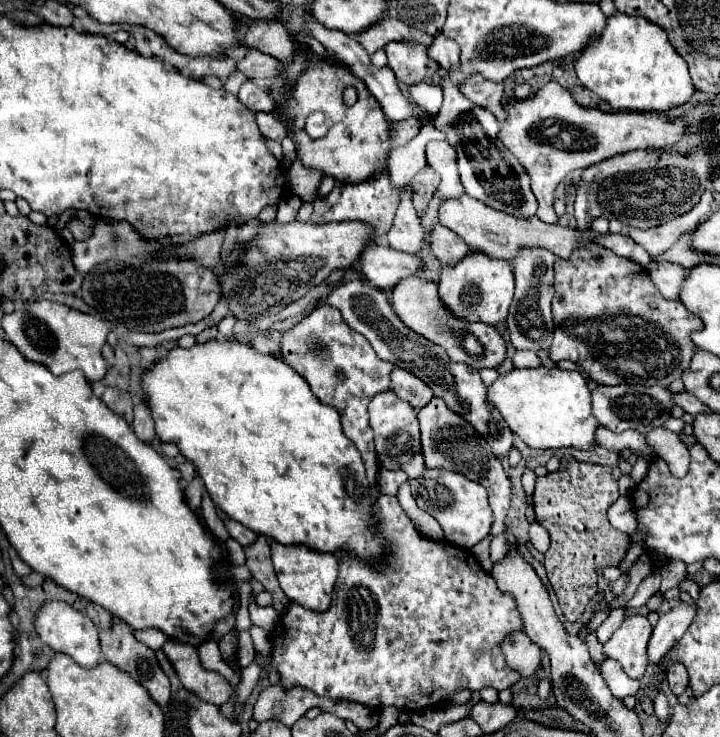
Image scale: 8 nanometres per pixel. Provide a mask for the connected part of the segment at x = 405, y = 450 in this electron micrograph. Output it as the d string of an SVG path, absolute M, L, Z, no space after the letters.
M393 391L379 393L369 403L369 419L375 433L377 457L383 469L403 469L409 477L417 477L421 471L425 471L425 461L421 457L421 431L417 411L407 401L401 401Z

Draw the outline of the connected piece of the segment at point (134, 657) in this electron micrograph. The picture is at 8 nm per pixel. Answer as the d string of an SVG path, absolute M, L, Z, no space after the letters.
M125 623L115 625L111 631L101 631L101 649L103 649L103 657L107 659L107 663L113 663L115 667L123 669L123 671L129 673L133 679L137 679L137 681L149 691L149 695L151 695L151 699L153 699L155 703L159 703L161 707L165 707L165 705L169 703L169 699L171 699L169 677L167 677L167 675L163 673L163 669L159 667L159 663L157 663L157 659L155 659L155 653L153 653L147 645L139 643L139 641L133 637L131 629L129 629Z

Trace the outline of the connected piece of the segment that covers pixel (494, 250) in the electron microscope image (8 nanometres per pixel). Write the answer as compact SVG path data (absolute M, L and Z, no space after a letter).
M463 195L459 199L447 199L439 209L439 219L441 219L441 225L461 235L473 251L485 253L493 259L505 259L505 261L511 261L523 247L547 247L557 257L565 259L573 249L579 247L579 239L585 239L585 233L577 233L577 229L547 225L547 223L541 223L537 217L517 219L513 215L499 213L497 209L491 209L483 201L477 201L469 195Z

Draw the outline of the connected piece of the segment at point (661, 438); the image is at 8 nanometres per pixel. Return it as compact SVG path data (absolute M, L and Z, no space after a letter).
M655 427L645 435L647 443L655 449L655 453L669 465L669 471L676 478L683 478L689 470L690 455L685 443L677 433L667 431L665 427Z

